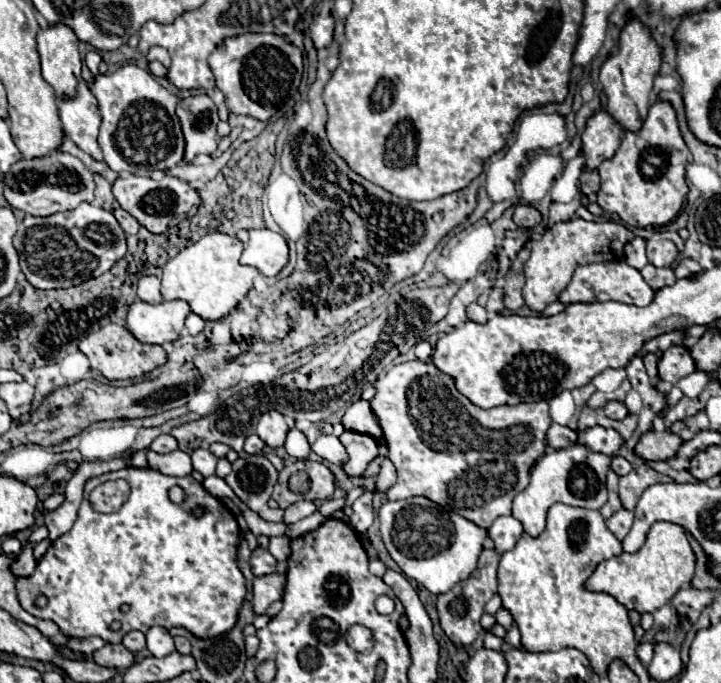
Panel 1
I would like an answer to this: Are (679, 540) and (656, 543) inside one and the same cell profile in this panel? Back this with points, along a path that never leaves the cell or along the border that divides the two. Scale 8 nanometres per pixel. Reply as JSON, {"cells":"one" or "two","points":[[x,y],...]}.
{"cells":"one","points":[[668,538]]}

